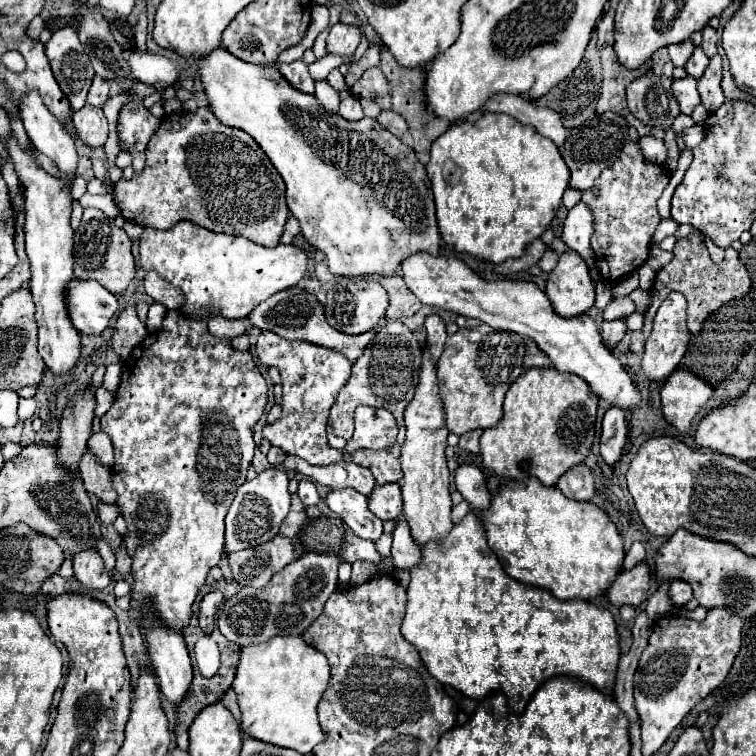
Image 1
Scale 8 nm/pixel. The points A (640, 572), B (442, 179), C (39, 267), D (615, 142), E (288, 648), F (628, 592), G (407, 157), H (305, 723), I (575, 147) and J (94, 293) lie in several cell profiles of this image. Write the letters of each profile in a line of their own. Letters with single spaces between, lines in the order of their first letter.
A F
B
C
D I
E H
G
J

